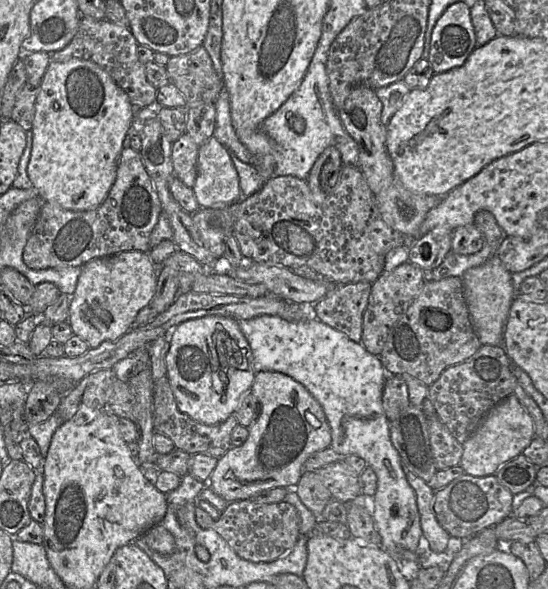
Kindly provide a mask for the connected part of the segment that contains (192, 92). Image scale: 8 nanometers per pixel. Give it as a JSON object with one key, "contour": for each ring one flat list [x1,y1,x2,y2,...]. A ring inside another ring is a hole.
{"contour":[[203,45,195,50,171,56,166,64,169,81,185,97,188,106,215,104,224,88,210,55]]}

